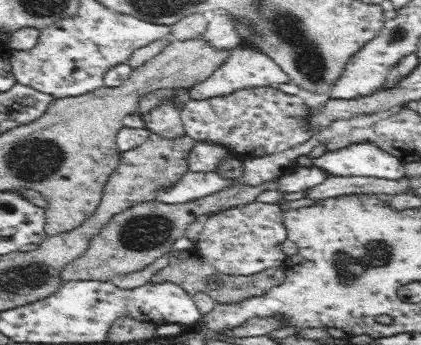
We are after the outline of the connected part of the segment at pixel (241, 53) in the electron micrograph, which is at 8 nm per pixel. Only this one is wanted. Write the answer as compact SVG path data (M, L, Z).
M243 44L232 49L229 57L201 83L190 87L190 97L194 100L208 100L210 97L224 97L242 88L278 86L290 81L288 75L262 50L253 45Z

